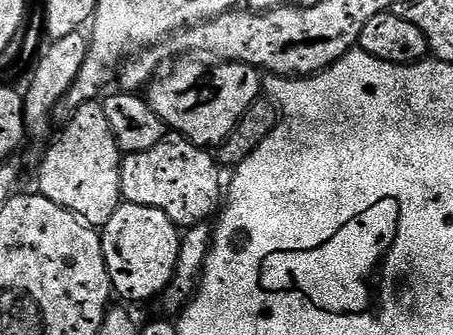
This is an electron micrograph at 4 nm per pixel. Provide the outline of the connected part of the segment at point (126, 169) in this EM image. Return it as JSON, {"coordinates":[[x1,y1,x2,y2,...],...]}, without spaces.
{"coordinates":[[170,134,155,149,138,155,125,155,121,161,121,198,126,203,163,209,178,228,196,227,214,218,223,203,222,168,208,150,196,147,184,135]]}

